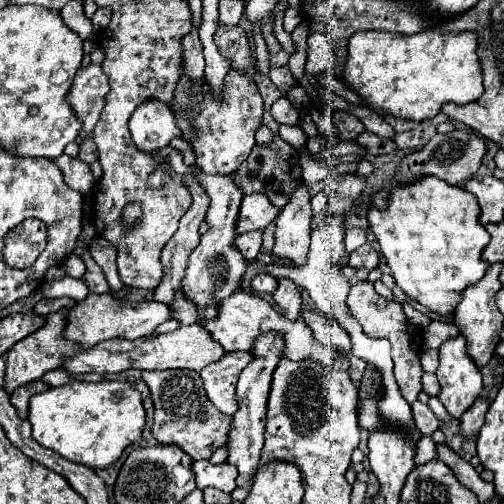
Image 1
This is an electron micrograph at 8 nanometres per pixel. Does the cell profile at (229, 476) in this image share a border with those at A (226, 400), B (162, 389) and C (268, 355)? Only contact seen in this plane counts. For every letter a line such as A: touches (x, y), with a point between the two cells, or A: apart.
A: apart
B: touches (201, 459)
C: touches (237, 469)

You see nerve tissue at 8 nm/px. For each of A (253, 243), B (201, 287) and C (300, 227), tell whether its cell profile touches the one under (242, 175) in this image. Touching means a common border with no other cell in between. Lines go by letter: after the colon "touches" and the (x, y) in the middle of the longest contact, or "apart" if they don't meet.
A: apart
B: touches (236, 185)
C: touches (290, 195)

